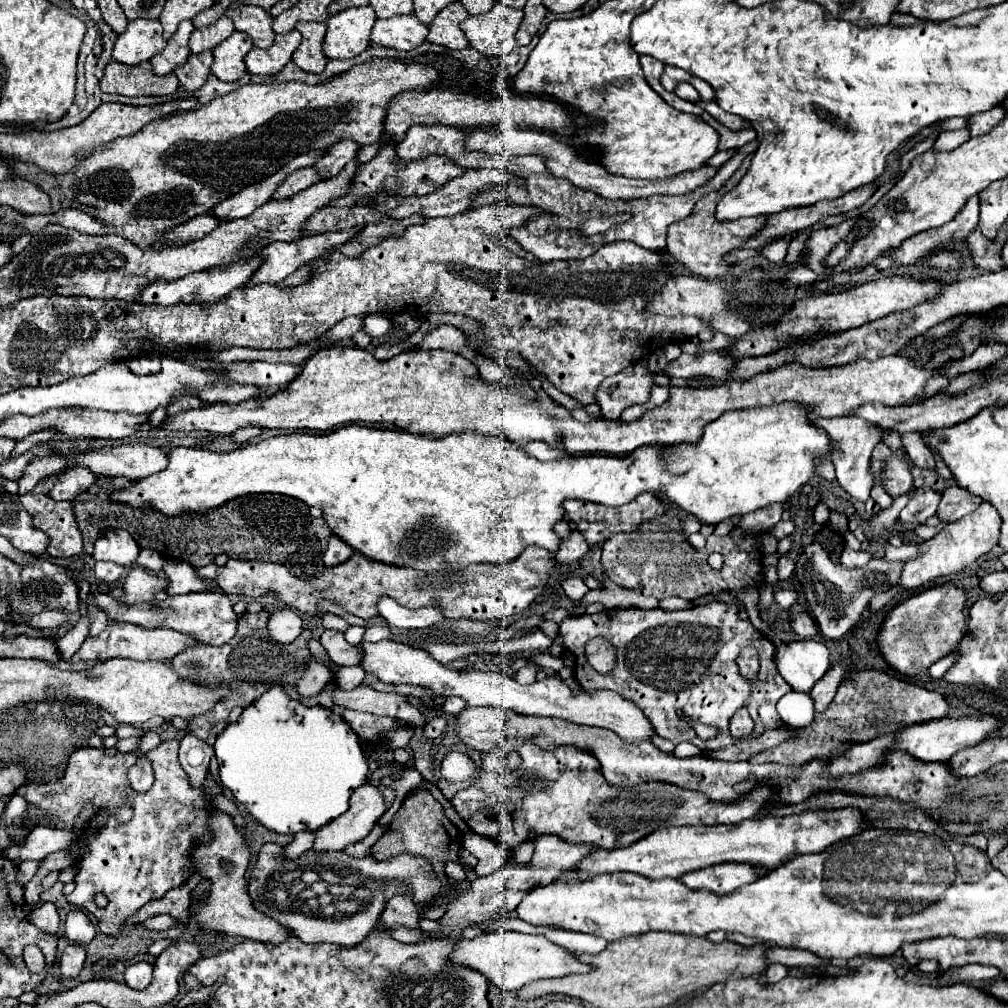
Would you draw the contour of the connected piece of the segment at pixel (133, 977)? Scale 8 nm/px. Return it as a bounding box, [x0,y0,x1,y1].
[124,962,152,990]

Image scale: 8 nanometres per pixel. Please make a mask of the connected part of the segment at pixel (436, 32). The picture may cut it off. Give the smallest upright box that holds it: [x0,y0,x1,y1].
[428,2,468,50]

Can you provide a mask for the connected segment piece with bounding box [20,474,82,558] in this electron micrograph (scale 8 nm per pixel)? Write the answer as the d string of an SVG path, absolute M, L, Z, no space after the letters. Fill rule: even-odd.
M60 474L42 478L32 492L28 492L20 498L20 502L22 502L24 510L28 510L32 514L34 526L44 530L50 536L50 546L48 546L46 552L54 558L72 558L72 556L82 552L82 536L80 536L80 530L78 530L78 524L76 524L76 518L74 518L72 502L56 502L48 496L48 488L52 488L52 484L56 484L58 476Z

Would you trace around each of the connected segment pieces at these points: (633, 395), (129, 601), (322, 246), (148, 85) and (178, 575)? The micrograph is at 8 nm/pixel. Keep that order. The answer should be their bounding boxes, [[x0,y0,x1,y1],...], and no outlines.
[[596,362,654,420],[118,566,168,606],[250,230,356,284],[100,62,178,96],[164,560,212,594]]

